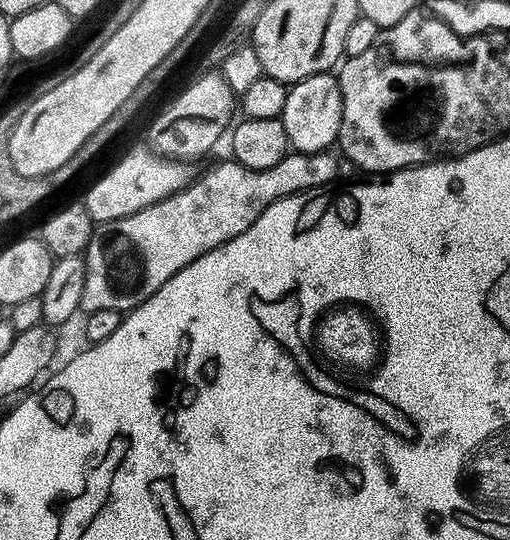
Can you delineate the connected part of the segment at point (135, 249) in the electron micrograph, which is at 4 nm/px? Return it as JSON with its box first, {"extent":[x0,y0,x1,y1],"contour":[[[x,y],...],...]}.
{"extent":[83,150,341,314],"contour":[[[295,150],[289,151],[287,156],[282,158],[282,162],[278,162],[275,166],[270,166],[270,170],[250,170],[246,166],[229,162],[229,164],[216,164],[209,170],[205,176],[197,175],[187,188],[180,190],[169,197],[163,198],[160,202],[154,202],[153,205],[146,206],[145,209],[138,210],[137,213],[130,214],[120,220],[106,221],[101,223],[99,227],[92,233],[92,240],[88,243],[86,255],[84,256],[84,265],[86,266],[86,286],[84,287],[84,303],[83,307],[88,312],[94,310],[118,310],[121,314],[127,314],[136,308],[146,298],[150,298],[150,294],[154,294],[167,280],[174,278],[174,274],[178,274],[178,270],[182,270],[186,266],[190,266],[190,262],[194,262],[194,258],[202,258],[202,254],[206,254],[210,250],[214,250],[218,246],[222,246],[230,238],[238,238],[238,234],[242,234],[242,230],[250,230],[250,226],[254,222],[258,222],[258,214],[262,214],[262,210],[266,210],[266,206],[270,206],[274,202],[278,202],[284,196],[292,196],[295,192],[309,192],[312,188],[323,188],[331,185],[337,179],[336,171],[339,170],[341,161],[331,156],[331,151],[323,151],[318,153],[302,153]]]}

